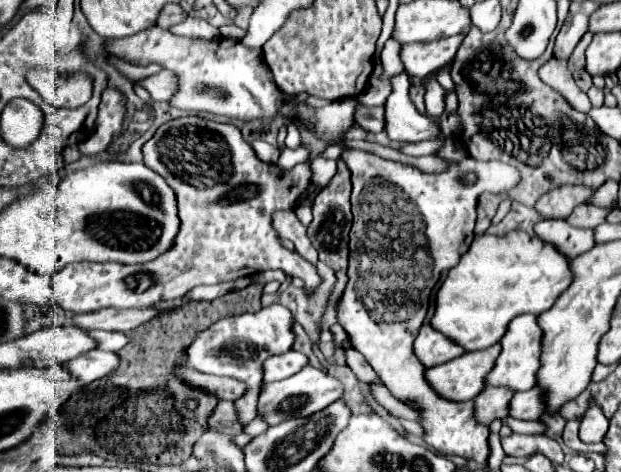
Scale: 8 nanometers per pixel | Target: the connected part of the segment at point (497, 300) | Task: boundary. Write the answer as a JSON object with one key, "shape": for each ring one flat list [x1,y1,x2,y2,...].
{"shape":[[512,230,506,236,492,236,492,234,480,234,474,238,470,250,460,258,458,266,448,272,448,278,438,290,438,302,436,312,430,324,444,332,450,340,456,340,462,348,470,350,484,350,496,342,502,340,502,336,508,330,508,324,512,318,532,312,542,314,548,310,556,298,572,284,572,272,570,272,570,260,556,250,556,246,544,242,538,236,530,236,524,230]]}

